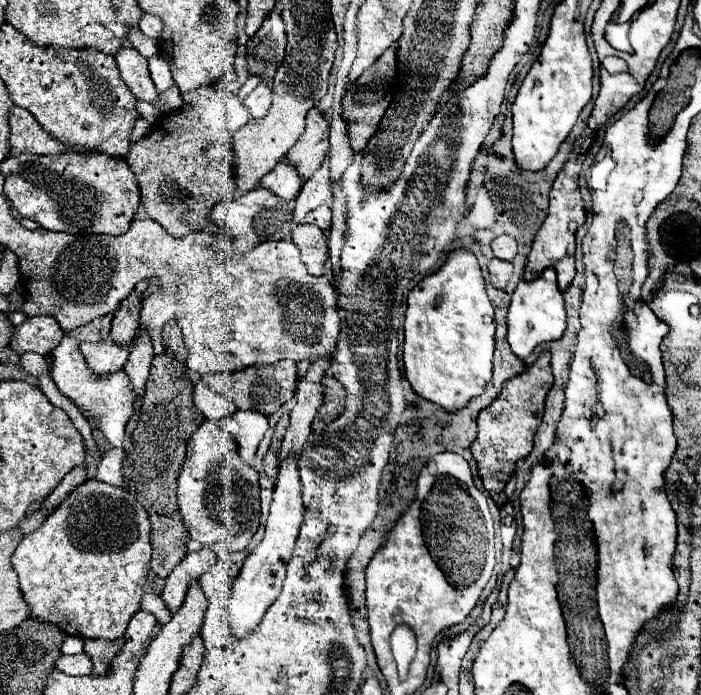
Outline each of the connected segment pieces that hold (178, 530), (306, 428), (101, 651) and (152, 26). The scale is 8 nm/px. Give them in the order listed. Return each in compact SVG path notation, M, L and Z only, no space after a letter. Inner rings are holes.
M152 513L150 519L150 543L154 547L150 567L162 579L166 579L174 565L188 553L188 531L182 521L170 519L166 515Z
M322 361L322 365L312 365L304 379L298 381L296 391L296 405L290 413L290 427L286 431L286 437L282 441L280 459L284 459L290 451L296 453L296 459L300 457L302 445L306 443L310 435L310 425L316 415L316 411L322 405L322 377L326 375L330 361Z
M84 639L84 651L90 655L90 659L94 663L92 677L102 677L112 669L110 661L122 651L122 645L124 645L122 639L114 639L114 641Z
M144 13L140 23L138 23L138 29L146 35L146 37L154 37L158 39L162 35L162 29L164 29L164 23L160 17L156 15L150 15L150 13Z

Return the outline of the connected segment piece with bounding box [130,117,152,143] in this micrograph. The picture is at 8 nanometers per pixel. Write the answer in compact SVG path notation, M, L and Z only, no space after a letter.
M138 117L138 121L136 121L136 125L134 125L134 129L132 129L132 135L130 135L130 141L138 141L138 139L142 139L144 135L148 135L148 131L150 131L150 127L152 127L152 123L148 121L148 119L144 119L144 117Z

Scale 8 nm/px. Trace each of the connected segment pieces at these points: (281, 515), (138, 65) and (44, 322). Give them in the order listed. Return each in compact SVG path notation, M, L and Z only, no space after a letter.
M290 455L280 465L274 499L270 505L270 517L266 521L264 539L246 557L244 567L234 583L234 589L232 589L228 605L226 605L230 629L232 629L234 637L238 637L238 639L244 639L254 633L254 627L258 627L258 623L262 621L268 605L280 595L282 581L286 577L286 565L288 565L288 559L292 557L294 543L296 543L296 537L298 537L298 531L302 525L302 517L304 517L304 505L300 499L300 491L302 491L302 485L300 485L300 477L298 477L298 465L296 465L296 459Z
M122 47L114 53L120 75L134 97L152 103L156 99L156 87L148 73L148 59L142 57L134 47Z
M28 317L22 325L14 327L10 349L18 355L22 353L38 353L48 357L62 341L64 331L54 321L54 317Z

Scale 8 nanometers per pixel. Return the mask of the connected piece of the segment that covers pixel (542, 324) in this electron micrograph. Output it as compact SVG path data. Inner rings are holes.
M548 267L534 281L522 279L516 291L512 293L512 303L508 307L508 343L512 351L518 357L526 359L536 345L560 339L564 329L566 329L566 311L564 311L562 291L558 289L556 271Z

